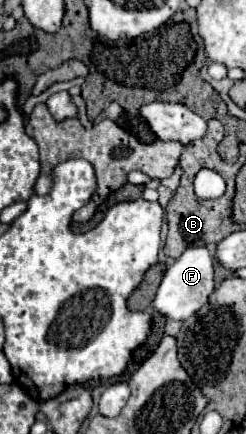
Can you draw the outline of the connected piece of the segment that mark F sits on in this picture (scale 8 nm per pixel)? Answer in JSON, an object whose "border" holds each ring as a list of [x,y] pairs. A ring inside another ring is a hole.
{"border":[[[189,247],[183,251],[183,255],[171,265],[167,267],[163,281],[157,289],[157,295],[153,299],[153,309],[165,317],[173,317],[177,321],[185,321],[187,317],[191,317],[195,311],[199,311],[209,295],[215,289],[215,281],[213,281],[215,269],[213,269],[213,255],[207,247]]]}

